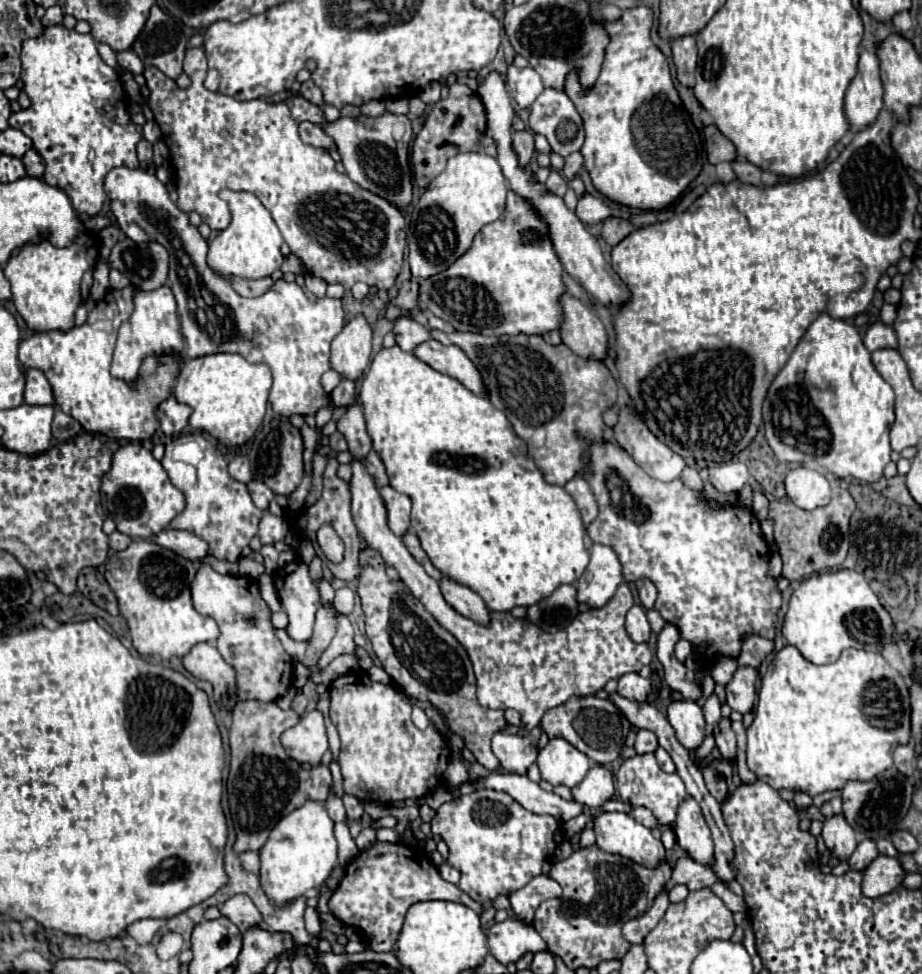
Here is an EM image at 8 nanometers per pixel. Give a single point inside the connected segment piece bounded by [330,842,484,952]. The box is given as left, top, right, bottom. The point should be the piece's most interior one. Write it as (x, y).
(379, 886)

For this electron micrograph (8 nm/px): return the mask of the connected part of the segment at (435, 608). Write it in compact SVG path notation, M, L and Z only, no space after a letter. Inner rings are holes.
M358 460L352 462L350 492L352 518L366 546L380 552L386 566L398 570L400 580L408 586L412 596L422 602L438 624L454 634L454 638L466 648L478 680L476 696L480 706L500 710L514 708L520 712L522 722L518 736L528 736L530 730L540 724L546 710L560 706L572 696L590 696L604 688L608 680L618 680L622 674L638 672L644 664L650 664L652 652L648 646L632 642L624 628L624 616L634 606L628 584L620 584L618 592L606 606L580 612L570 626L556 634L542 632L538 626L526 622L526 618L512 618L510 612L490 612L490 624L478 626L446 604L438 582L424 572L422 564L408 552L402 538L388 528L384 500L374 480Z

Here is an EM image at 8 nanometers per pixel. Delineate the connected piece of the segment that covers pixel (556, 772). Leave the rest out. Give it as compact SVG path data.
M554 738L546 744L546 748L540 750L538 768L542 780L550 782L552 786L564 784L572 788L578 782L582 782L582 778L590 770L590 760L570 742L562 738Z

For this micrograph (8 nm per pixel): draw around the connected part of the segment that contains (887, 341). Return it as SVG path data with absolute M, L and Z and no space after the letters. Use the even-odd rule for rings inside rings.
M874 322L874 324L870 324L870 328L864 334L864 346L870 352L880 350L880 348L898 348L898 338L896 338L892 326Z

